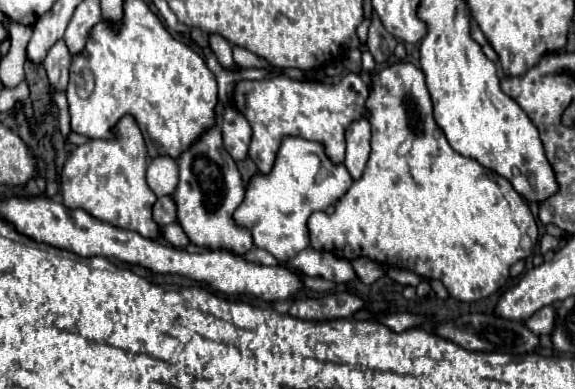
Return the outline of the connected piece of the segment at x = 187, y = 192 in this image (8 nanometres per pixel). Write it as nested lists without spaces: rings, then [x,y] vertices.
[[[219,123],[207,129],[189,149],[185,149],[179,155],[177,163],[179,163],[179,185],[171,197],[177,203],[179,225],[189,235],[191,243],[213,249],[219,247],[239,255],[249,251],[253,247],[251,233],[243,227],[237,227],[231,219],[233,211],[243,201],[245,185],[241,181],[241,173],[237,171],[235,161],[223,149]]]

